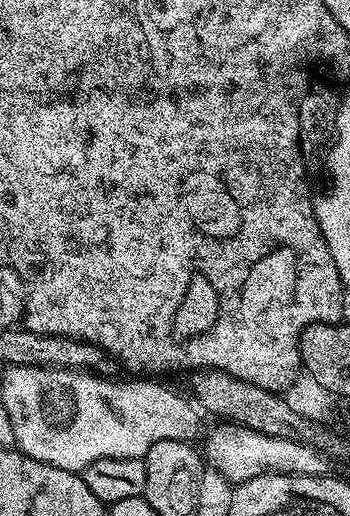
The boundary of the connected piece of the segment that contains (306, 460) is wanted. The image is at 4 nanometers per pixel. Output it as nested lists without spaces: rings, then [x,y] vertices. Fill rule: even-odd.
[[[221,424],[217,432],[213,433],[207,442],[206,457],[231,481],[231,484],[248,482],[250,478],[256,478],[265,473],[273,474],[300,474],[301,476],[317,476],[318,478],[328,477],[332,473],[331,465],[333,459],[324,450],[318,450],[312,443],[306,440],[294,442],[288,438],[278,438],[277,436],[265,436],[261,432],[253,432],[244,426],[234,424]]]

